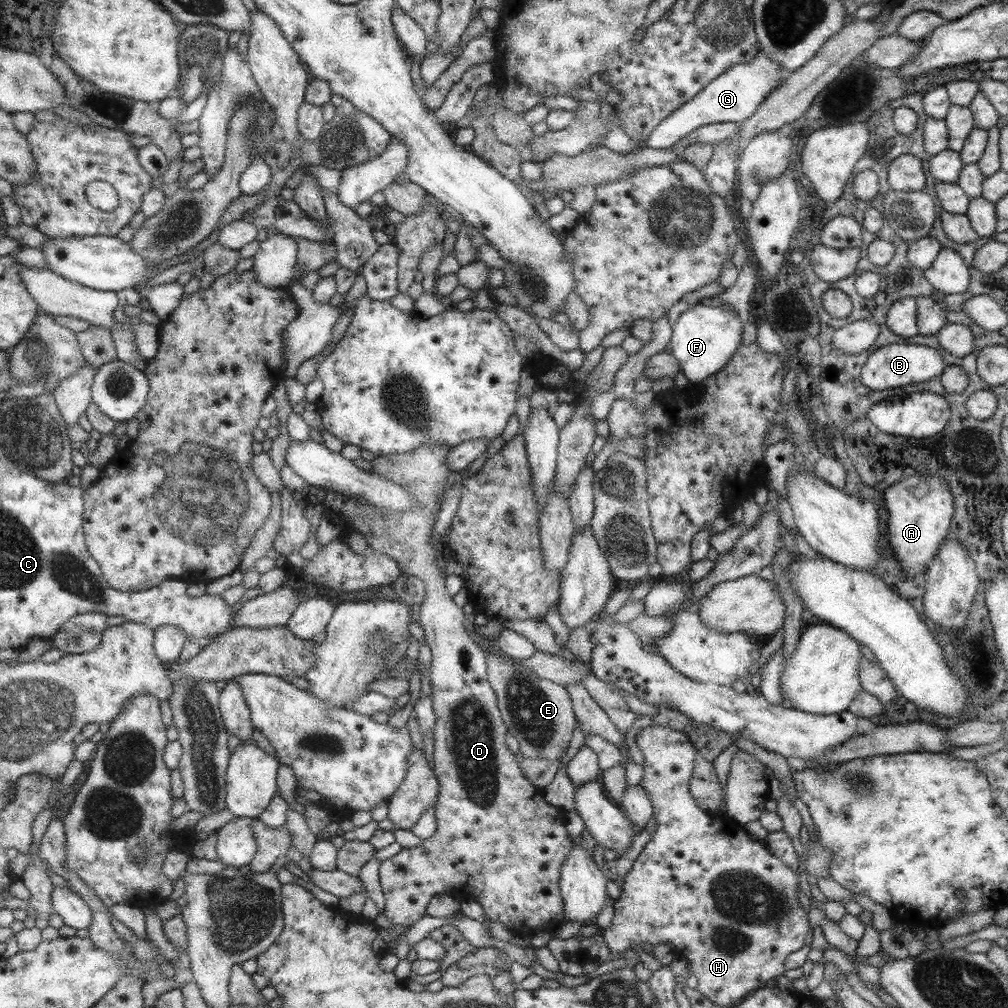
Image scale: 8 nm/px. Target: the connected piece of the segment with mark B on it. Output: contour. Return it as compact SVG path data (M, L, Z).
M903 342L887 344L873 352L861 368L861 384L869 390L887 390L897 386L909 386L909 389L919 382L927 382L939 377L947 364L933 348Z

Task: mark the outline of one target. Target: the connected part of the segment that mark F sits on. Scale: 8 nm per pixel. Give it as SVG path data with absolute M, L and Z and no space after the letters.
M694 304L693 308L682 312L675 319L671 330L670 354L676 358L689 385L700 384L723 369L729 356L735 353L741 344L742 328L737 315L723 311L720 306Z

